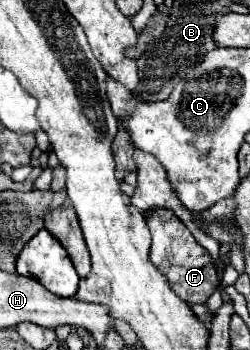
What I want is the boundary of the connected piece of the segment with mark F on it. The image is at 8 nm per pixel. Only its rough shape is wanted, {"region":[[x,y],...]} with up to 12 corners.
{"region":[[151,207],[151,263],[183,301],[219,287],[213,259],[171,209]]}

